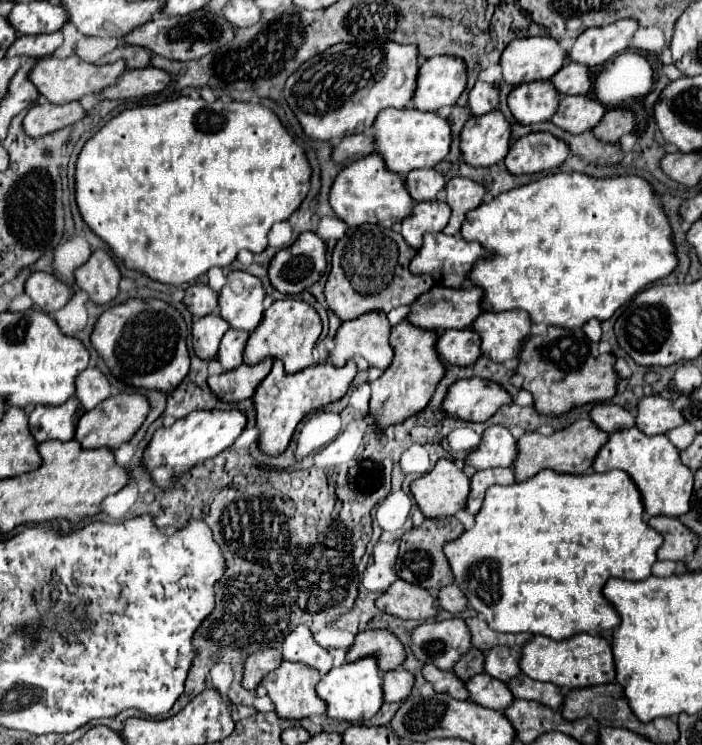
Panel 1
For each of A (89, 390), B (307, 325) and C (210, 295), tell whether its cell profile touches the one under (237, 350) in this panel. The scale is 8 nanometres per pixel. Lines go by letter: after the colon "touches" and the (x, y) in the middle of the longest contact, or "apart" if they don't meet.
A: apart
B: touches (245, 347)
C: apart

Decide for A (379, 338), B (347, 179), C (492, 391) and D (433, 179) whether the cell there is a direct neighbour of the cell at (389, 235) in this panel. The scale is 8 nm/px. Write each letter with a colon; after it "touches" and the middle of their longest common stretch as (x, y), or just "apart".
A: touches (365, 313)
B: touches (374, 224)
C: apart
D: apart

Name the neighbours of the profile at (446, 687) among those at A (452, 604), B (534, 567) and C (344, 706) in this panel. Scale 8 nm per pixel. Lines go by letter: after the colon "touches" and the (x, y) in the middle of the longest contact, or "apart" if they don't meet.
A: apart
B: apart
C: apart

